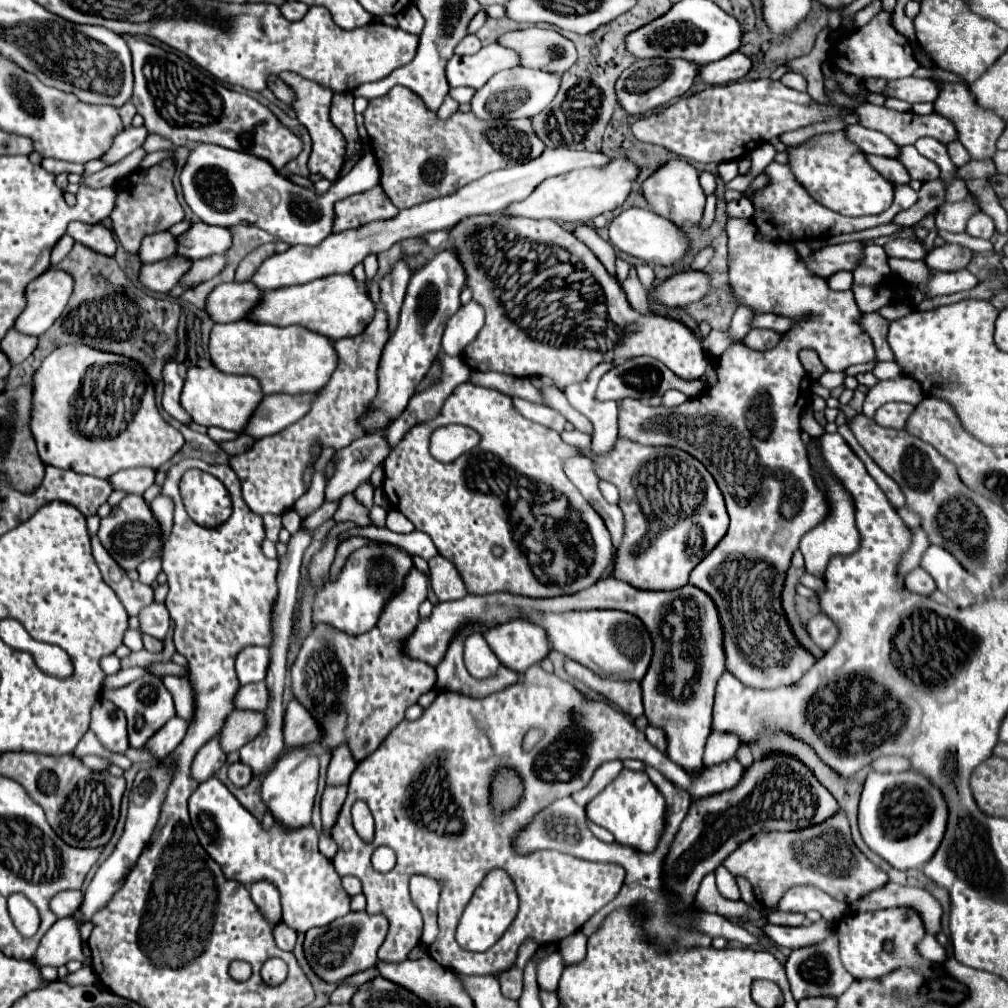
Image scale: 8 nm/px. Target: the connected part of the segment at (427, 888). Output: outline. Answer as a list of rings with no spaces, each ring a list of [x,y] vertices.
[[[416,874],[410,880],[410,896],[416,908],[422,912],[424,918],[424,934],[422,934],[422,944],[431,945],[438,936],[438,922],[436,922],[436,908],[440,900],[440,882],[436,878]]]

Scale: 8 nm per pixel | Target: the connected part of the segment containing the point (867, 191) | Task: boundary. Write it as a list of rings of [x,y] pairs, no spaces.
[[[834,132],[834,134],[820,134],[814,136],[812,140],[804,142],[802,146],[794,148],[790,154],[790,166],[796,174],[796,180],[826,208],[844,214],[844,216],[868,216],[868,214],[880,214],[884,208],[888,208],[892,204],[892,184],[884,178],[880,178],[880,174],[876,174],[876,170],[872,170],[872,166],[868,166],[862,150],[858,146],[852,146],[852,142],[848,142],[848,138],[844,138],[844,132]]]

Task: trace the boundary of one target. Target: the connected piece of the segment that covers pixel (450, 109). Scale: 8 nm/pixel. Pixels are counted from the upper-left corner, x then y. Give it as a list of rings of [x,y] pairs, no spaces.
[[[446,96],[444,104],[440,106],[440,110],[438,110],[436,114],[438,114],[438,118],[440,118],[440,120],[448,120],[452,114],[456,114],[456,110],[458,110],[458,104],[456,104],[450,96]]]

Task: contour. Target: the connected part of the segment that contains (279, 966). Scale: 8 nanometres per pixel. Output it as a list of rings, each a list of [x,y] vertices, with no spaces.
[[[279,958],[267,960],[261,969],[264,982],[268,982],[268,984],[272,984],[272,986],[274,986],[274,984],[280,984],[282,980],[285,980],[287,973],[288,968],[286,963]]]

